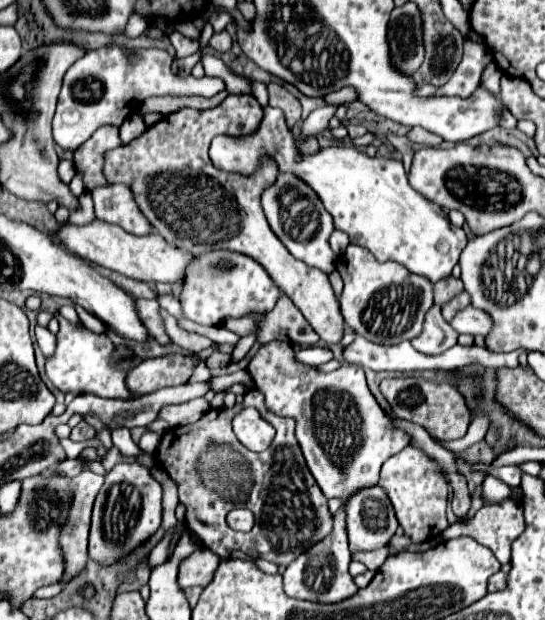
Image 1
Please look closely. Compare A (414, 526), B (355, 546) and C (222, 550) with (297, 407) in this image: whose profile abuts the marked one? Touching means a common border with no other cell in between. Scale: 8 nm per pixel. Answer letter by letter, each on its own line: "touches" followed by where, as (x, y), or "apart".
A: touches (381, 468)
B: touches (360, 491)
C: touches (296, 440)

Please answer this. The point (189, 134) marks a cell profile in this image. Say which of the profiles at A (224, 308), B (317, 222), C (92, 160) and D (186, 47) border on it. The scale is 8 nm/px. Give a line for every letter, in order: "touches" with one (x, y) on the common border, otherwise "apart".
A: touches (248, 256)
B: touches (277, 236)
C: touches (103, 163)
D: apart

